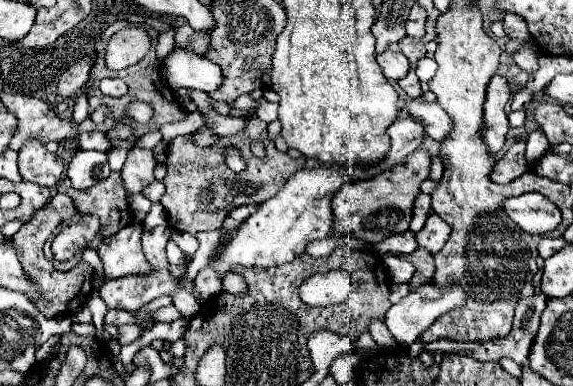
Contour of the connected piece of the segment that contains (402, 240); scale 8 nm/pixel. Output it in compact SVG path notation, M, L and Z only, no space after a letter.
M406 230L404 234L392 234L392 236L384 238L382 242L374 244L374 248L376 248L380 254L386 254L386 252L410 254L412 250L416 250L416 240L414 240L414 234L412 234L410 230Z

